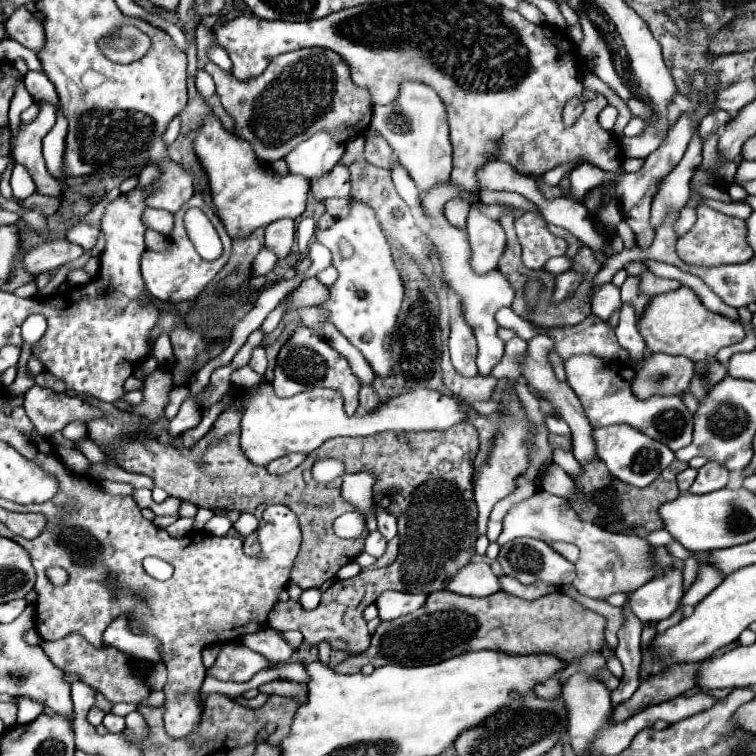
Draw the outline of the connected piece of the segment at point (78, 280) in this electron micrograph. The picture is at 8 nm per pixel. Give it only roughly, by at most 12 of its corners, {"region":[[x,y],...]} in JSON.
{"region":[[69,269],[73,287],[87,285],[91,275],[85,269]]}

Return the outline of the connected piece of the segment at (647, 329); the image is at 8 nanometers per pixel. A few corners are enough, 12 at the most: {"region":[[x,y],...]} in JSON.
{"region":[[685,287],[651,297],[637,327],[653,353],[705,361],[745,339]]}

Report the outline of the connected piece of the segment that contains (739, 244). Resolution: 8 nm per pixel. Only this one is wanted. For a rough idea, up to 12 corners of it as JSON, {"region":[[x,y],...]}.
{"region":[[707,205],[679,237],[687,265],[743,263],[753,257],[747,225]]}

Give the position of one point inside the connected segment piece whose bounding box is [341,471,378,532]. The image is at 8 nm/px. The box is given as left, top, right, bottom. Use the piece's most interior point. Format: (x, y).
(357, 489)

